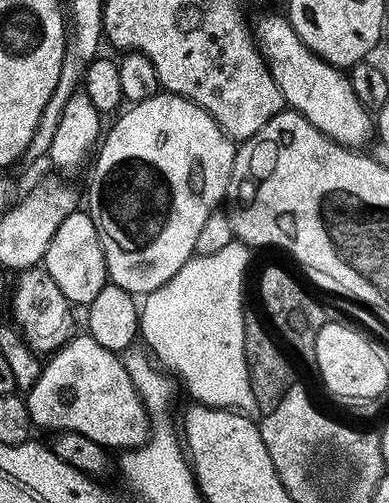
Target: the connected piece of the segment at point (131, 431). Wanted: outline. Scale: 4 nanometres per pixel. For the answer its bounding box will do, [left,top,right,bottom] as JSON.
[26,335,154,451]

